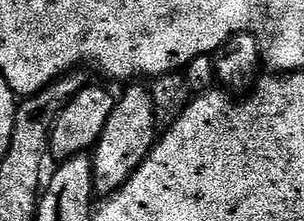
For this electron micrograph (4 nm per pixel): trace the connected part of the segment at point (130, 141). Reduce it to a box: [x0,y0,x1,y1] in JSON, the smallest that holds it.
[91,86,158,198]

